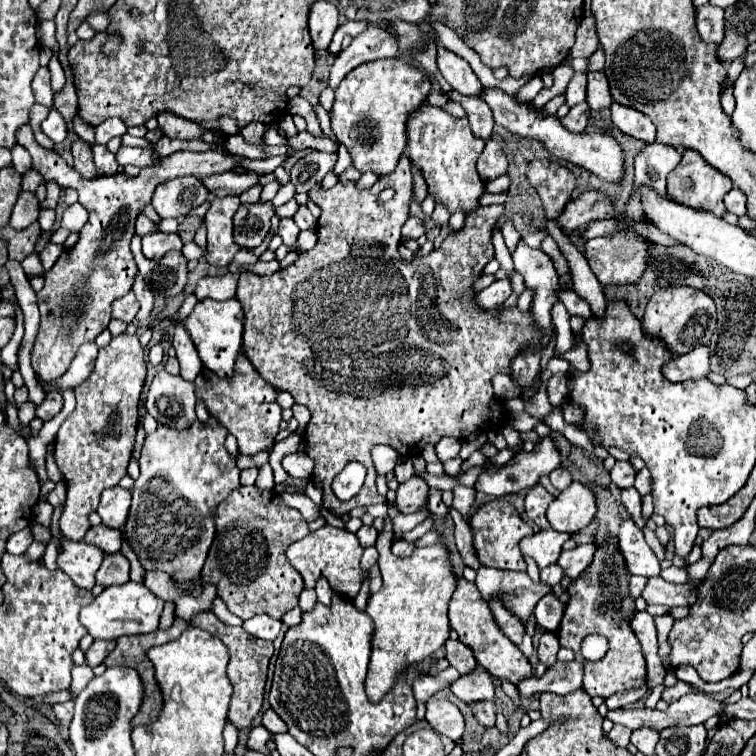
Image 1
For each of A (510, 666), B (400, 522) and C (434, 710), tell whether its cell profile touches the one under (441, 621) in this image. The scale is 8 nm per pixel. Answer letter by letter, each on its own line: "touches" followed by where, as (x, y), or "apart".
A: touches (449, 601)
B: touches (393, 529)
C: apart

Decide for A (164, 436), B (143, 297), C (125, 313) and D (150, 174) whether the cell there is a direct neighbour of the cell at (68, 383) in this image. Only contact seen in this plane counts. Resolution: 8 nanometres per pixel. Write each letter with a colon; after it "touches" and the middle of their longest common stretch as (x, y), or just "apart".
A: apart
B: apart
C: apart
D: touches (71, 360)

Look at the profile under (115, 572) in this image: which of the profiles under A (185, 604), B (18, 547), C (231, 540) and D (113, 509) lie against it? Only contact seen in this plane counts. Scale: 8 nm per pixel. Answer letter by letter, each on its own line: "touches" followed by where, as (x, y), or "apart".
A: apart
B: apart
C: apart
D: apart

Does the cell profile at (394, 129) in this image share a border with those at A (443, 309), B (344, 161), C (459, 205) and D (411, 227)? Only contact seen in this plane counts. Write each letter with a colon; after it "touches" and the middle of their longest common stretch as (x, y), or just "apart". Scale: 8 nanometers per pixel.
A: touches (395, 166)
B: touches (348, 152)
C: touches (405, 125)
D: apart

